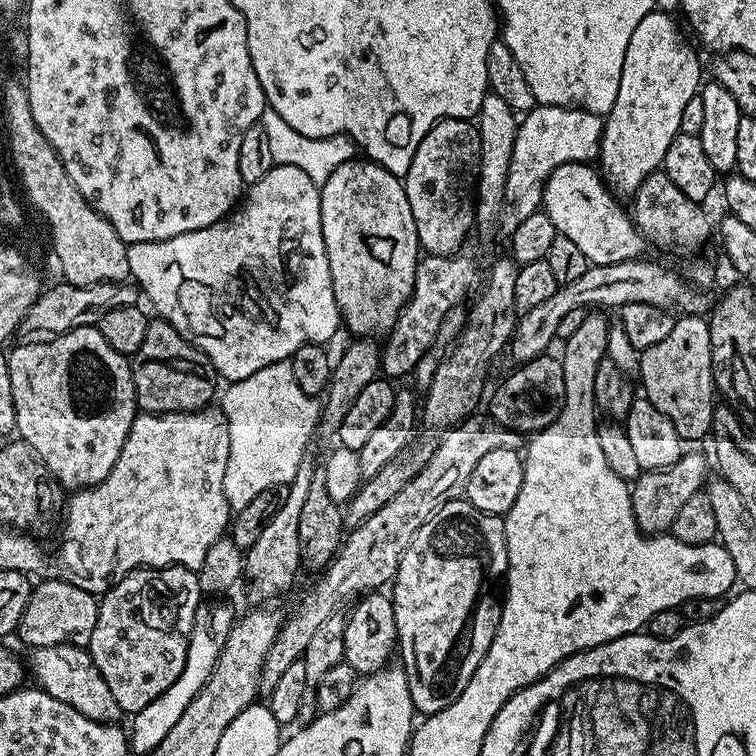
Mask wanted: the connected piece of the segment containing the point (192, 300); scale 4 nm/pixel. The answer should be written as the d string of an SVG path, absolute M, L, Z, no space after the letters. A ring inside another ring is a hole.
M276 165L270 170L270 174L266 174L266 178L262 178L257 184L253 184L247 189L239 207L229 212L224 219L214 222L202 230L178 234L169 240L129 244L128 261L130 262L129 277L138 285L143 299L145 296L152 303L151 311L159 319L170 322L170 326L174 326L174 330L178 330L178 334L186 342L190 342L198 350L202 350L212 363L213 373L220 378L225 376L225 381L228 382L250 378L250 374L262 370L262 366L270 366L279 360L288 360L298 349L307 344L327 345L328 339L342 328L338 302L334 298L334 286L330 278L330 262L326 258L326 246L322 238L320 190L318 185L310 182L310 178L303 170L298 170L298 166Z

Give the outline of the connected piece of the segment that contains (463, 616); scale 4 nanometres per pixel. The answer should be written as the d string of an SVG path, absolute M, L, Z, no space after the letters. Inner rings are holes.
M467 498L446 502L414 534L406 554L390 585L394 606L398 660L402 665L408 685L412 707L424 716L446 710L466 690L466 682L478 670L486 650L496 633L500 621L501 605L492 593L496 579L508 570L508 547L504 537L504 521L478 510Z

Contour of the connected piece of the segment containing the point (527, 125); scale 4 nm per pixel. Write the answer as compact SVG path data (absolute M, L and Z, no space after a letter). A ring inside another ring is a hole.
M539 105L531 112L523 113L516 126L514 150L510 158L510 170L506 174L506 194L504 211L500 214L499 231L510 234L530 218L530 214L541 211L544 202L544 187L554 170L567 164L586 164L595 161L600 155L600 143L604 134L604 120L588 112L585 108L567 108L566 106Z

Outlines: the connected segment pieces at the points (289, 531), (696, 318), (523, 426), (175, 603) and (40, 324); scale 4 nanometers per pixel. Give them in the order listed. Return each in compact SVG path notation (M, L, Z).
M305 454L298 466L298 474L294 474L291 484L283 493L280 509L270 522L266 522L266 530L262 530L258 542L246 550L244 566L246 580L252 583L252 596L256 602L272 602L275 596L288 592L296 580L296 571L301 571L300 539L298 538L298 518L302 514L302 505L306 493L310 491L310 482L318 475L318 464L312 461L312 456Z
M700 314L681 315L677 319L674 330L670 330L670 334L666 334L666 338L658 342L658 346L643 349L640 354L638 384L639 387L640 384L644 387L643 395L647 400L654 406L658 406L658 410L662 410L662 414L666 414L670 422L674 422L674 430L678 430L678 434L685 442L700 440L703 436L707 437L712 430L714 407L712 396L717 395L716 383L712 380L712 351L710 350L710 330L707 319Z
M545 354L533 360L523 361L492 392L492 401L486 408L491 416L503 426L521 434L541 432L558 414L566 398L566 378L559 359L552 354Z
M179 566L138 568L103 593L98 622L86 647L121 713L135 714L174 686L186 666L188 635L201 599L199 575Z
M67 282L59 283L53 288L45 287L41 291L36 304L24 315L23 331L59 334L68 332L72 328L91 328L99 326L108 311L118 310L118 306L137 306L138 304L138 288L132 282L119 284L98 282L90 286L74 286Z

